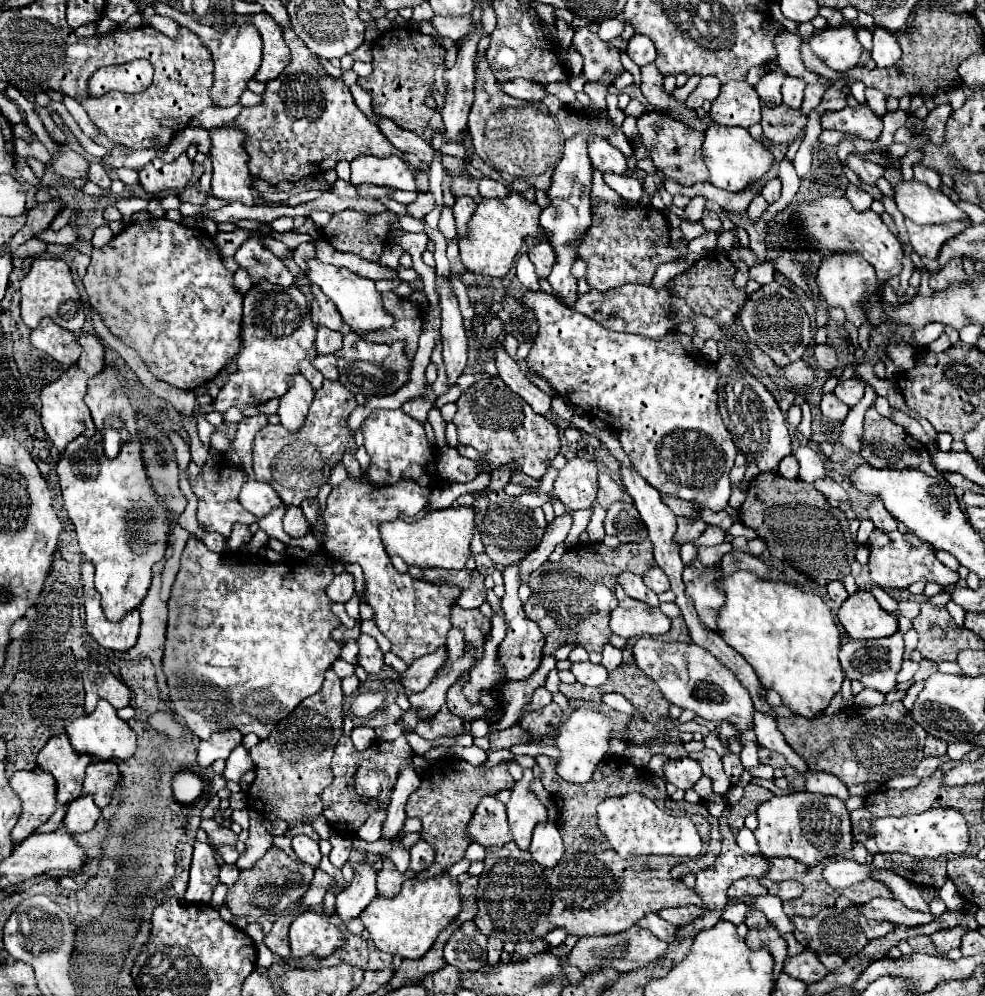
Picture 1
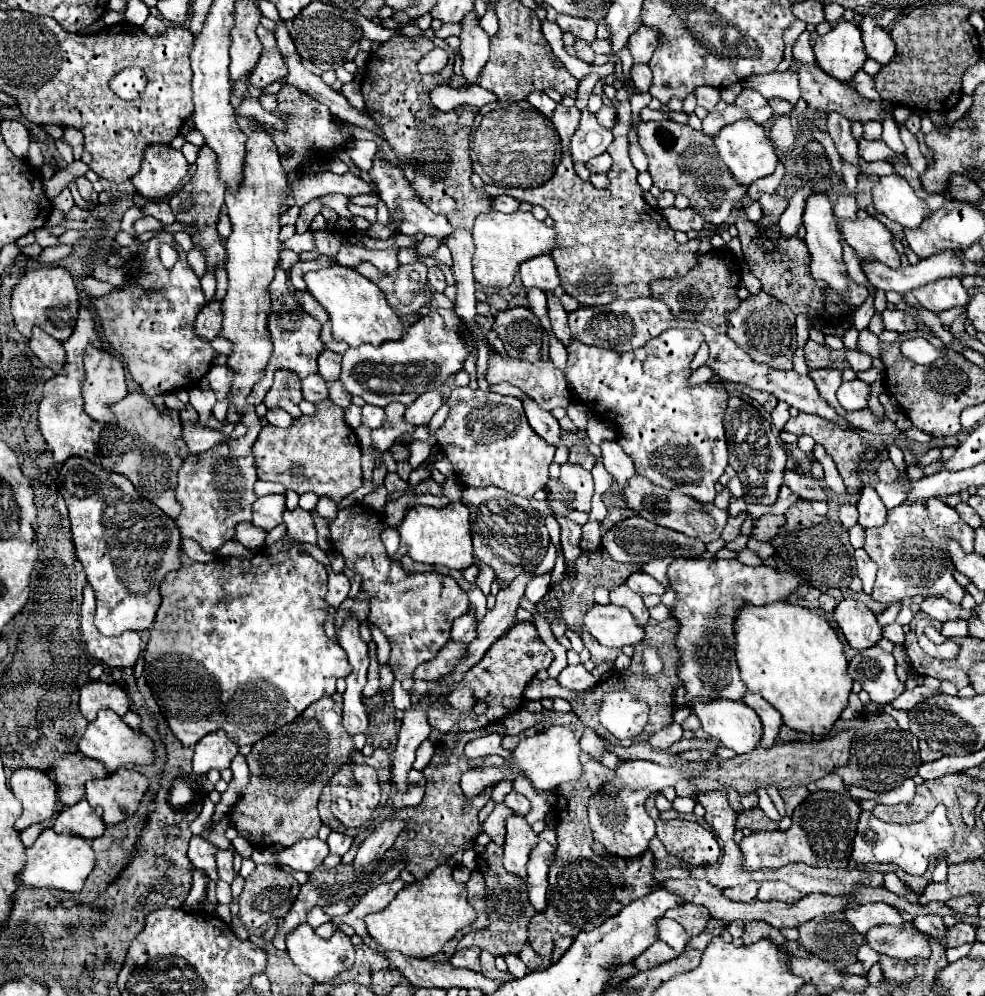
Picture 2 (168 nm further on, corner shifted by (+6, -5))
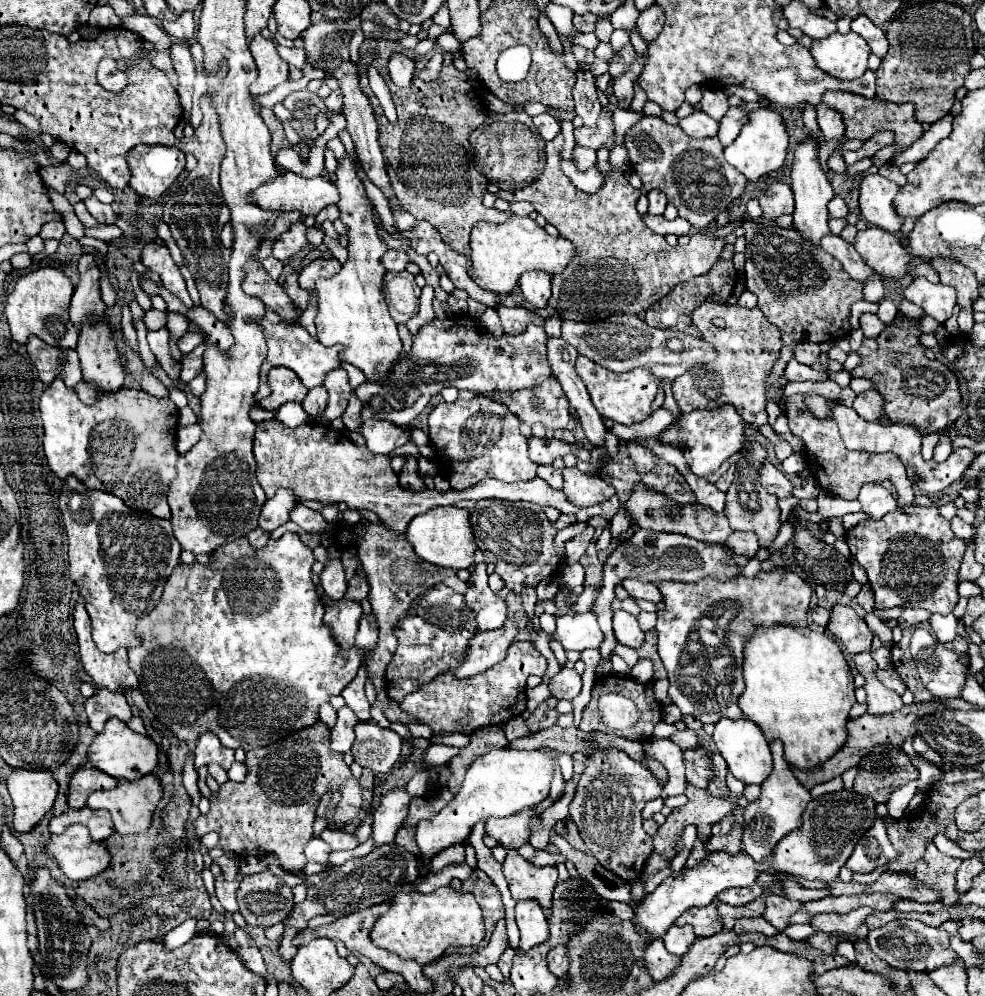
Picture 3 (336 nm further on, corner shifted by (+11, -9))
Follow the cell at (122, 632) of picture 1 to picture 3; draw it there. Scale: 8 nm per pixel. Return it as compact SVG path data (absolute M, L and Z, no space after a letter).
M75 606L75 632L79 638L79 652L85 672L93 678L97 688L107 690L125 690L137 686L137 676L127 664L127 650L119 648L117 652L101 652L91 638L91 620L85 606Z

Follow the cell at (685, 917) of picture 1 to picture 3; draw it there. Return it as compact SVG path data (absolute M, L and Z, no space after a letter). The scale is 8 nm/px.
M709 904L709 906L703 906L703 908L691 908L691 910L683 912L681 918L677 918L675 924L677 926L691 924L697 938L713 936L715 932L721 932L721 920L717 918L715 904Z

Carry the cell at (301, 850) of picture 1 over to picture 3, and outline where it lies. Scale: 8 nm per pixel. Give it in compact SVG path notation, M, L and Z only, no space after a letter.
M311 838L305 846L307 860L321 862L321 864L325 864L329 860L329 852L331 852L331 848L327 848L327 842L323 842L321 838Z

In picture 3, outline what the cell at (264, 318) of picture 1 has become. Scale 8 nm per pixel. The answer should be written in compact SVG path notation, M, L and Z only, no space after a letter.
M267 308L267 316L263 318L263 332L265 332L265 340L269 344L269 354L267 354L267 360L263 362L263 366L261 366L261 386L255 392L255 396L253 396L255 402L267 398L267 394L269 394L267 376L269 376L269 370L275 368L275 366L289 366L289 370L293 370L307 388L319 386L323 382L325 374L331 368L339 368L339 352L341 352L339 346L329 346L327 348L327 346L319 344L319 340L315 340L301 324L297 324L297 322L289 324L289 322L285 322L271 308Z

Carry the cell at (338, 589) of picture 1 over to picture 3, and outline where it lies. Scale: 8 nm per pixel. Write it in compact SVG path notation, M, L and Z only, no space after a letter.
M333 546L333 548L329 548L329 554L331 554L331 562L321 572L321 584L323 584L325 594L331 600L341 600L345 590L347 590L345 572L343 572L343 566L341 566L341 560L339 560L339 550Z

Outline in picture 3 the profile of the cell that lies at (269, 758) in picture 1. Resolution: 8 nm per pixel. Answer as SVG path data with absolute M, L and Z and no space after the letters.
M317 720L313 726L303 728L287 736L287 740L279 742L277 746L263 746L257 750L247 752L247 776L243 782L225 782L221 790L211 796L211 810L207 814L201 814L195 820L195 832L199 836L207 832L219 832L221 840L219 846L225 852L233 852L237 856L261 856L263 852L273 852L279 856L281 866L285 870L303 870L307 864L303 856L303 848L309 838L313 838L313 820L315 820L315 808L319 804L319 798L327 790L339 790L341 794L361 794L359 780L353 778L351 768L345 764L343 754L333 752L329 748L331 744L331 730Z

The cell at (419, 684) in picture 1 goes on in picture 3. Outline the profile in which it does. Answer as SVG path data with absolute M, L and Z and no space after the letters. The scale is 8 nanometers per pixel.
M507 620L499 630L477 632L469 640L463 662L457 668L451 668L449 672L455 678L469 678L499 664L505 658L507 648L515 640L515 634L517 634L517 624L513 620Z

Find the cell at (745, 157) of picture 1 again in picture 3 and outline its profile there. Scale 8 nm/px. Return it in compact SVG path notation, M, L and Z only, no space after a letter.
M759 108L751 114L751 124L745 124L739 132L739 136L735 138L735 142L731 142L725 148L725 160L737 168L747 180L755 182L761 176L775 172L783 166L785 156L787 156L787 132L783 126L783 120L777 112L773 112L771 108Z

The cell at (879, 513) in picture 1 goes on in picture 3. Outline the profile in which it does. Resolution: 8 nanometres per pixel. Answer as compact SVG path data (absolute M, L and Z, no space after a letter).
M865 484L859 492L857 498L863 506L863 512L871 518L871 520L879 520L883 518L887 512L897 508L897 500L891 496L891 492L887 488L883 488L881 484Z

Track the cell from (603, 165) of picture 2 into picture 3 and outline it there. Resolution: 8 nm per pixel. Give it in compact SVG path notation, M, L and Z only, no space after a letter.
M583 146L575 148L575 150L573 150L573 162L575 162L575 166L577 166L581 172L589 170L589 168L595 166L595 162L597 162L597 158L595 158L595 150L591 150L591 148L583 148Z

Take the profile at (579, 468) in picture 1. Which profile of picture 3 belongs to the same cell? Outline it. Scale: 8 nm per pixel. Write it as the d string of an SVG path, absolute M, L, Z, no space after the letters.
M563 468L563 480L565 480L565 488L563 488L565 496L575 506L581 508L595 506L615 494L615 488L609 482L599 480L599 476L583 474L577 468Z

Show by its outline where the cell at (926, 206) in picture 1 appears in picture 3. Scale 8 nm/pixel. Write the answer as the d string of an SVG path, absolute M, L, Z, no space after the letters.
M867 174L861 182L861 196L859 196L861 216L873 226L897 234L903 226L903 218L897 214L893 206L897 192L899 186L887 180L885 176Z

